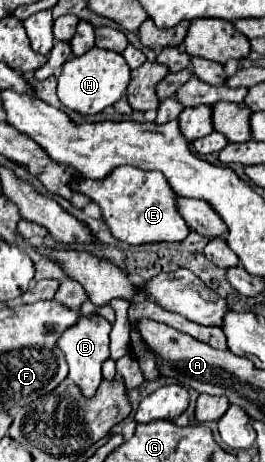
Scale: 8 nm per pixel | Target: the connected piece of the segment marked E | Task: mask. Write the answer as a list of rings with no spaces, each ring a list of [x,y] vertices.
[[[119,166],[109,174],[109,178],[73,180],[71,190],[83,192],[95,200],[101,208],[103,220],[109,226],[111,234],[117,240],[127,244],[145,244],[145,242],[175,242],[183,240],[189,234],[189,226],[183,222],[181,214],[175,208],[175,192],[169,188],[161,172],[147,172],[133,166]]]

